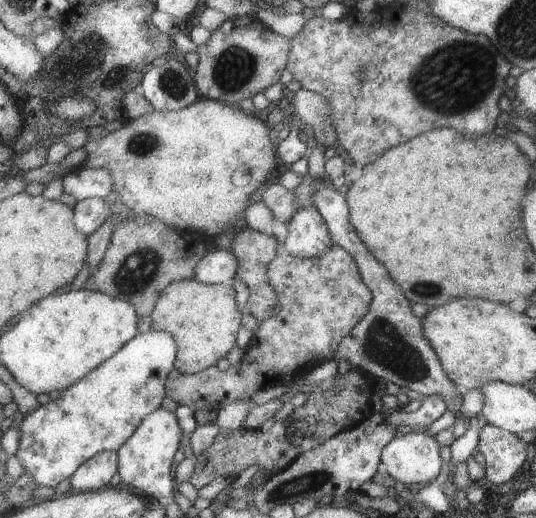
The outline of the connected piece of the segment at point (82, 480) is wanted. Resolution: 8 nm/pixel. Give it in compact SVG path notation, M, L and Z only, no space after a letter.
M105 450L99 452L74 472L70 478L70 484L79 492L97 491L101 490L101 488L109 487L111 478L119 470L119 463L120 456L118 451Z

